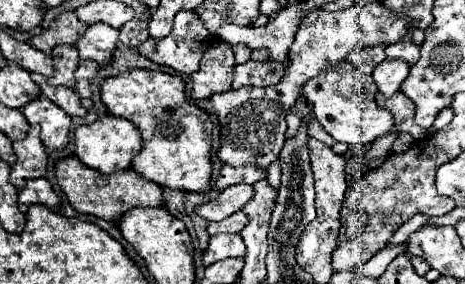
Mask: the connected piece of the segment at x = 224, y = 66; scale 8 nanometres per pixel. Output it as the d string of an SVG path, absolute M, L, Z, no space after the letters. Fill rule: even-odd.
M217 42L205 50L201 58L201 68L191 76L193 80L193 90L191 98L193 100L203 100L213 94L225 92L231 88L233 80L233 52L227 42Z

